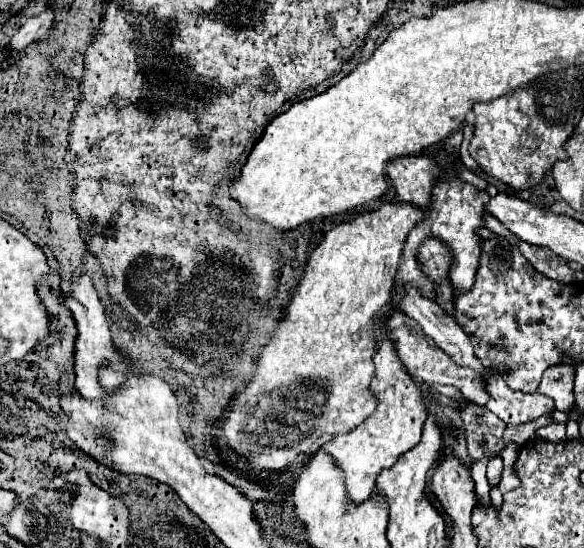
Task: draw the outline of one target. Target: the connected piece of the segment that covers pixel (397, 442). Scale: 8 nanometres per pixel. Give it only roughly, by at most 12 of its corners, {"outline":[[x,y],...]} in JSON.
{"outline":[[389,335],[373,361],[377,409],[323,445],[353,503],[421,441],[425,393]]}

